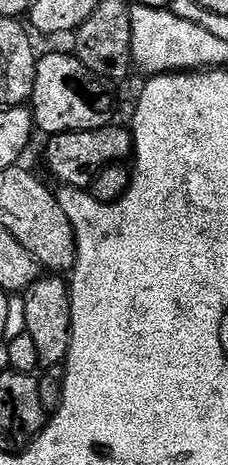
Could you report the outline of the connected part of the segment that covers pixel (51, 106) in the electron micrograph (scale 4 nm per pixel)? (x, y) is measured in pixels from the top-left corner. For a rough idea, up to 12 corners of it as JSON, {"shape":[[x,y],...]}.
{"shape":[[41,54],[35,130],[55,137],[113,122],[116,103],[75,54]]}

